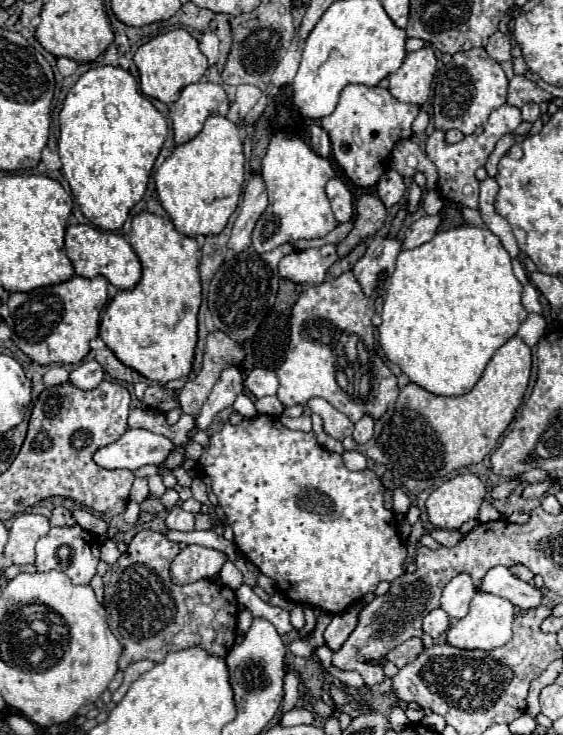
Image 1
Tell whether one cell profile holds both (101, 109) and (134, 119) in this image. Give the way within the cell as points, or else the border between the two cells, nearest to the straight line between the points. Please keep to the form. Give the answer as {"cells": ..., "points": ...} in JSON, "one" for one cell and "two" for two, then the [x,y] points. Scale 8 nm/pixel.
{"cells":"one","points":[[102,122],[111,135]]}

